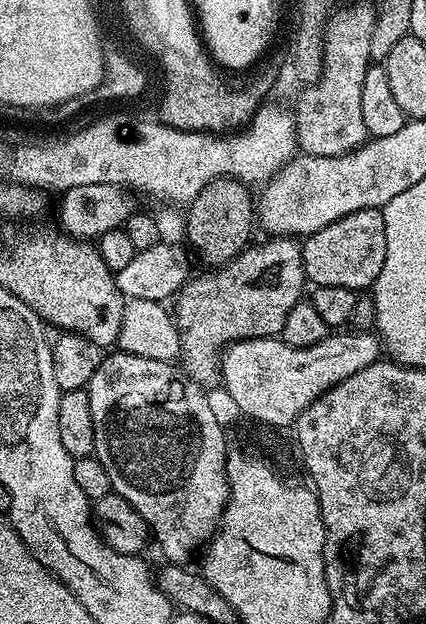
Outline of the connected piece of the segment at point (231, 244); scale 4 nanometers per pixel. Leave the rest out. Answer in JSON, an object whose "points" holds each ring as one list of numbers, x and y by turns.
{"points":[[217,178,209,182,188,204,186,238,198,249,203,267,217,268,241,254,251,245,250,233,256,230,256,198,251,187,236,178]]}

